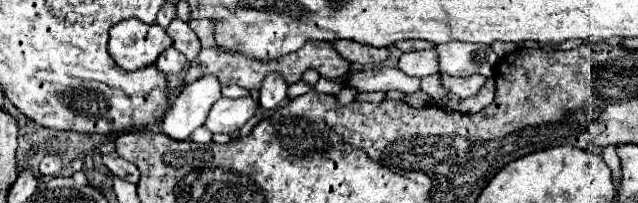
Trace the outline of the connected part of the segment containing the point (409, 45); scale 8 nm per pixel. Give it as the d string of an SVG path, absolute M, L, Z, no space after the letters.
M397 41L395 47L401 49L403 53L407 53L407 51L415 51L415 49L431 49L435 45L427 43L427 41Z

